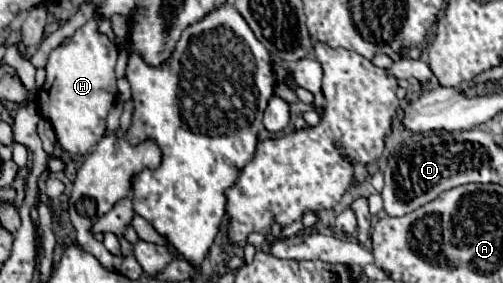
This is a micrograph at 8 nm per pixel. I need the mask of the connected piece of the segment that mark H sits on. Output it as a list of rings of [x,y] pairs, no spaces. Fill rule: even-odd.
[[[90,18],[68,44],[54,48],[46,64],[46,82],[38,90],[36,104],[40,114],[50,120],[58,144],[74,156],[86,156],[106,134],[106,116],[116,100],[114,64],[118,58],[116,44],[98,30],[98,20]]]

